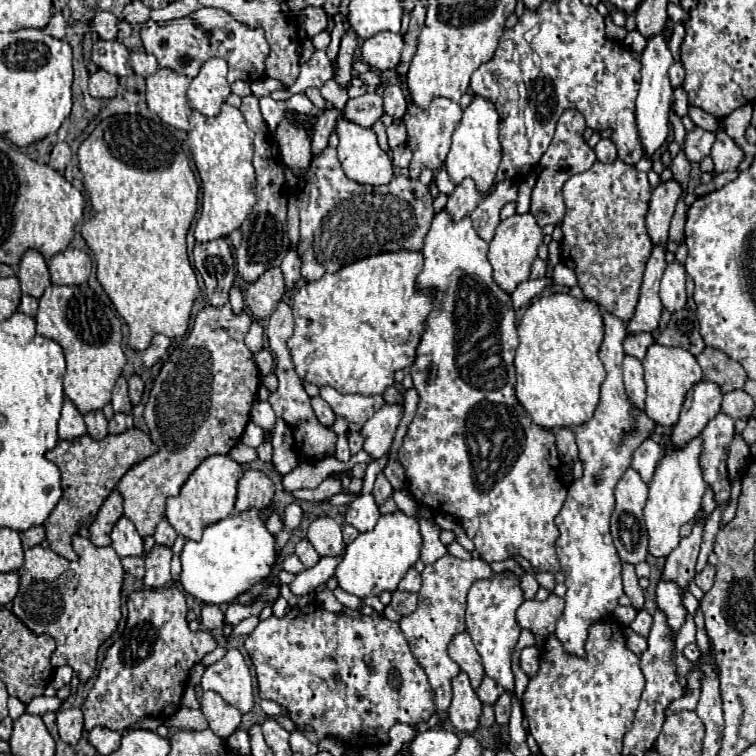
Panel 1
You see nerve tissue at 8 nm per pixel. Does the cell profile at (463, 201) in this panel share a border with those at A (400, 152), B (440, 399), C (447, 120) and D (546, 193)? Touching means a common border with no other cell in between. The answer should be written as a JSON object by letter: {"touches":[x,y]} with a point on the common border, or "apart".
{"A":"apart","B":{"touches":[451,218]},"C":"apart","D":"apart"}

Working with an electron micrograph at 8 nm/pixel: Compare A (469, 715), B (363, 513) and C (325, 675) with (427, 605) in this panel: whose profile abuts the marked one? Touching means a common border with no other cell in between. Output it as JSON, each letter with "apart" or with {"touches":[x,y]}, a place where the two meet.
{"A":{"touches":[451,694]},"B":"apart","C":{"touches":[419,665]}}

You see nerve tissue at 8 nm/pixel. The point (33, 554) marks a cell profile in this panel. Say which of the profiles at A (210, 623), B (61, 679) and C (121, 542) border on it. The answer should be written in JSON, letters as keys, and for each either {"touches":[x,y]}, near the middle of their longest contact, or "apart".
{"A":"apart","B":{"touches":[69,667]},"C":{"touches":[115,551]}}

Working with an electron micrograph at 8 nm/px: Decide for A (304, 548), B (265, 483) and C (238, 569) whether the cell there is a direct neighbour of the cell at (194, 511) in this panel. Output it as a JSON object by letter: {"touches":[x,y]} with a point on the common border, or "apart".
{"A":"apart","B":{"touches":[236,491]},"C":{"touches":[207,526]}}

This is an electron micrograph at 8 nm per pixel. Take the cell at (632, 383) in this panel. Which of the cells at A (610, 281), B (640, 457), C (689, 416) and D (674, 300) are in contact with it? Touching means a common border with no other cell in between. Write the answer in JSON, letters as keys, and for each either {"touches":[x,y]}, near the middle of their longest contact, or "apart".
{"A":"apart","B":"apart","C":"apart","D":"apart"}

